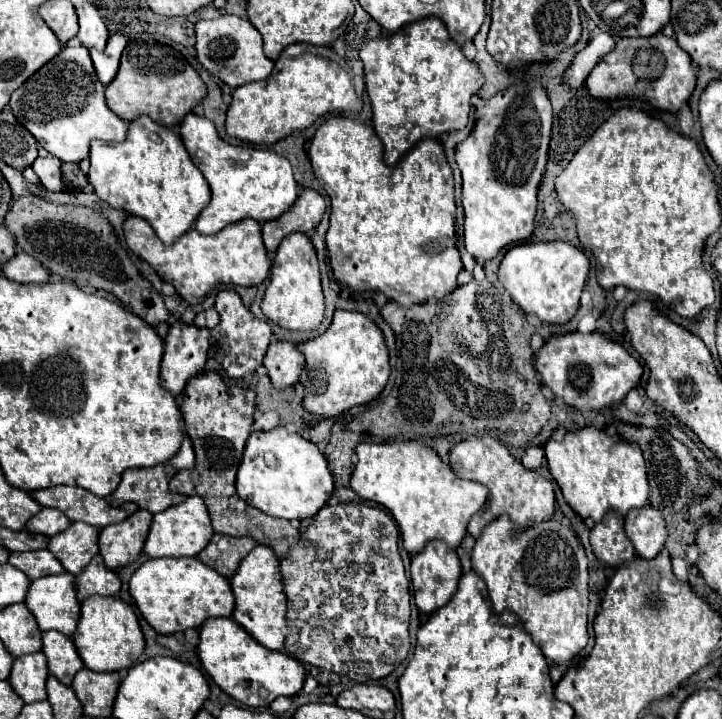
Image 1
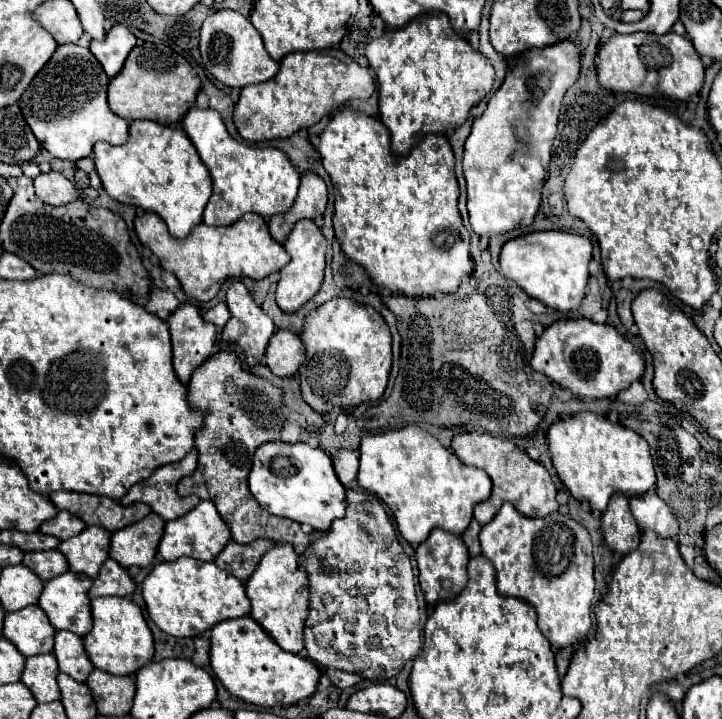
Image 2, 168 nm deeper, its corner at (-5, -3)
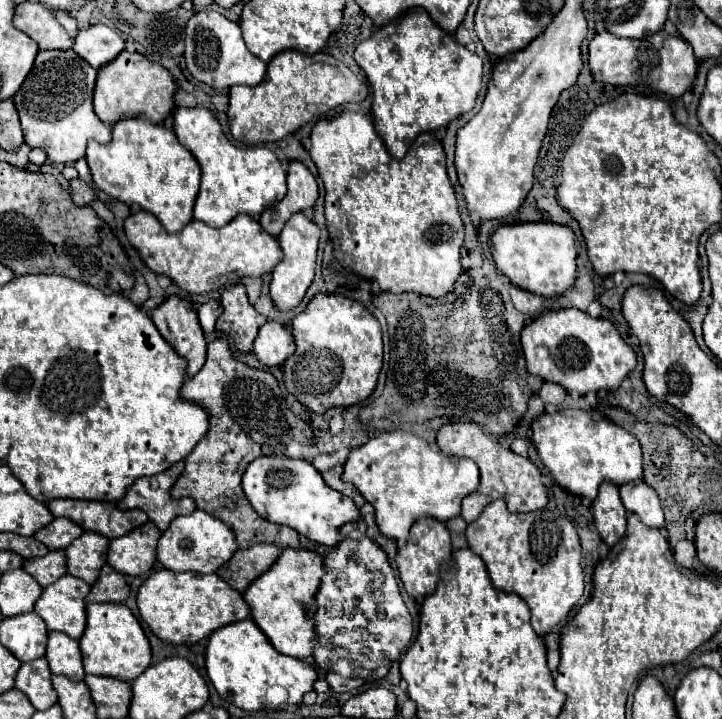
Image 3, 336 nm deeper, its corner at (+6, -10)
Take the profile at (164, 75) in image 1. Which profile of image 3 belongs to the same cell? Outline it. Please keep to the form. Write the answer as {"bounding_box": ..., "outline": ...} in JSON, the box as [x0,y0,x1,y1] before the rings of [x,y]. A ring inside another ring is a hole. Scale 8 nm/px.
{"bounding_box":[94,52,178,124],"outline":[[[120,52],[112,64],[106,64],[98,70],[98,80],[94,88],[94,112],[104,124],[116,124],[118,120],[126,118],[148,118],[152,124],[162,124],[172,110],[174,94],[178,84],[174,76],[160,64],[150,62],[140,52]]]}

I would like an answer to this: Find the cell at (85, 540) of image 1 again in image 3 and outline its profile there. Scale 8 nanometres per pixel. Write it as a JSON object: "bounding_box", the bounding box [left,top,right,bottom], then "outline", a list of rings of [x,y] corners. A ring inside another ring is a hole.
{"bounding_box":[64,532,108,584],"outline":[[[84,532],[64,552],[68,574],[84,580],[86,584],[94,584],[100,568],[106,562],[108,538],[96,532]]]}

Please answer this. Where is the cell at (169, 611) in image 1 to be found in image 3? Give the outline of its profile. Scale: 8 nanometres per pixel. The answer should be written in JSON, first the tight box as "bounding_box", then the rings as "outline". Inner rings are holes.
{"bounding_box":[136,570,250,644],"outline":[[[158,570],[140,586],[136,598],[140,618],[160,640],[170,644],[200,642],[214,630],[250,616],[250,608],[242,594],[232,590],[216,574],[178,574],[172,570]]]}

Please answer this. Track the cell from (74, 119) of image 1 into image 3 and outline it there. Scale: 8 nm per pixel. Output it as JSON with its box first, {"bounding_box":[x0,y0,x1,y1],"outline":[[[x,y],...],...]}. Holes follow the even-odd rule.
{"bounding_box":[14,50,110,164],"outline":[[[42,50],[36,56],[32,72],[14,96],[14,106],[20,114],[24,142],[30,148],[46,152],[54,164],[74,164],[84,158],[90,140],[110,142],[110,126],[106,126],[92,110],[92,94],[98,72],[80,58],[74,50]]]}

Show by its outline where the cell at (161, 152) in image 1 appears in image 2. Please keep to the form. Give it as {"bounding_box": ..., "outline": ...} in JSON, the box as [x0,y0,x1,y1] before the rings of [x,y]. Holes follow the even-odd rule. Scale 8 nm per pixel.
{"bounding_box":[93,121,211,237],"outline":[[[131,121],[129,123],[129,139],[125,145],[109,145],[105,141],[99,141],[93,149],[95,153],[95,167],[101,177],[101,183],[105,191],[119,203],[141,207],[143,211],[153,211],[163,217],[163,221],[169,227],[169,233],[173,237],[187,237],[189,231],[201,223],[203,209],[211,197],[211,177],[209,169],[203,165],[195,145],[187,137],[187,133],[181,127],[167,127],[155,121]]]}

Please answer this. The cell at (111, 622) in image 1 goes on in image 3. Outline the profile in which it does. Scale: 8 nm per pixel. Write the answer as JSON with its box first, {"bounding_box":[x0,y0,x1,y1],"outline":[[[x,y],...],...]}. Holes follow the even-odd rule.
{"bounding_box":[80,604,150,682],"outline":[[[90,604],[86,606],[86,630],[80,638],[82,662],[86,674],[112,676],[124,682],[136,680],[150,666],[150,644],[132,610],[124,604]]]}

